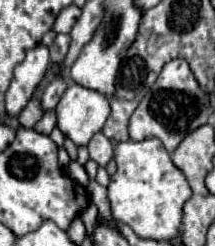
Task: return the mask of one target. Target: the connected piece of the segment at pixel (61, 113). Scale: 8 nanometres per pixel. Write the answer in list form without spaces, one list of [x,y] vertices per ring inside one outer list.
[[[70,84],[54,110],[60,132],[76,146],[86,146],[90,138],[102,130],[110,114],[110,102],[96,90]]]

